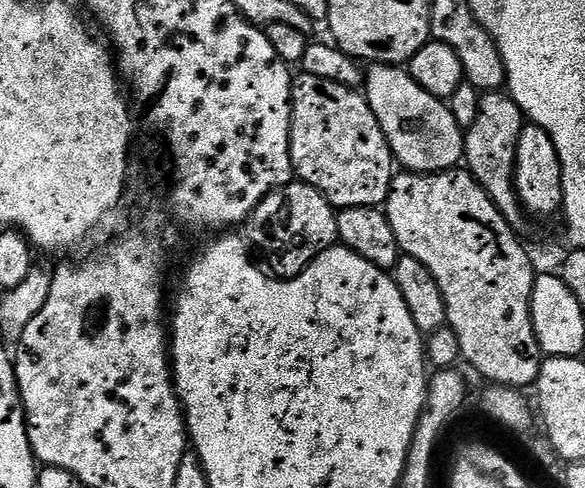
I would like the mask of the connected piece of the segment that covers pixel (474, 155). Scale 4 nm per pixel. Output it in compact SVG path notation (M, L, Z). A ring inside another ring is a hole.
M507 92L484 93L480 98L480 110L474 123L464 133L463 164L475 177L500 212L509 222L516 223L522 214L522 206L514 192L514 166L516 148L520 142L520 133L526 127L526 118L520 108L512 102Z

